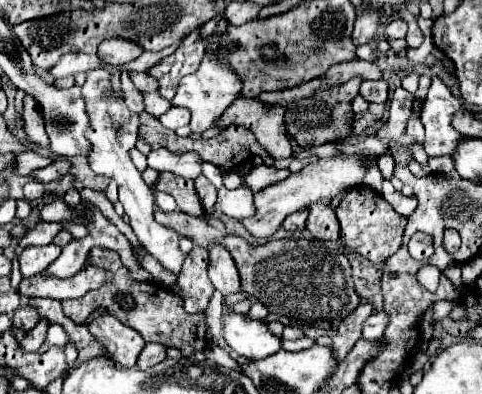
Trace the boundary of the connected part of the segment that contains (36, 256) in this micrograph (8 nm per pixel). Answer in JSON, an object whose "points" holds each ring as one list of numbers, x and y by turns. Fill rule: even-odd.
{"points":[[45,245,45,247,27,247,21,253,21,273,23,277,33,277,43,273,61,253,59,245]]}

